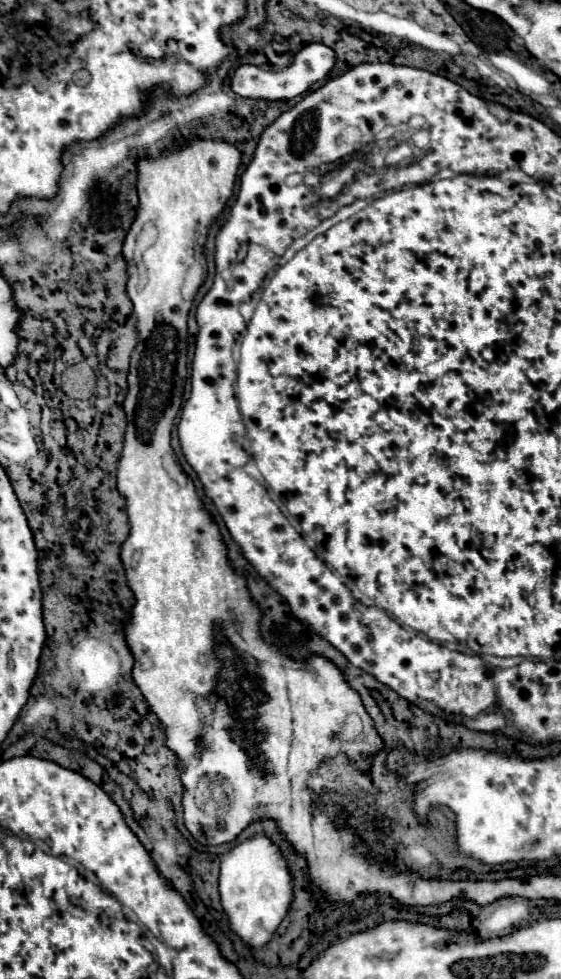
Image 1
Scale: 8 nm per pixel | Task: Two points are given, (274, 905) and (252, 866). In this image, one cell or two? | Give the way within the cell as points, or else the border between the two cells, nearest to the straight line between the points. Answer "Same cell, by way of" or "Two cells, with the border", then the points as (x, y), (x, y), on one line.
Same cell, by way of (276, 888)

